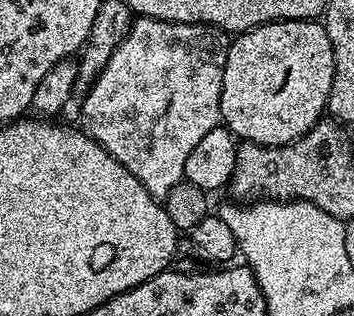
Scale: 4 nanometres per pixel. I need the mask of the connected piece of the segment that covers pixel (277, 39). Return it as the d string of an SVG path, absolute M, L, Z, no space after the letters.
M317 20L268 22L238 34L229 43L227 64L223 68L221 121L241 142L282 146L299 140L316 122L322 121L331 96L333 49L324 25Z

